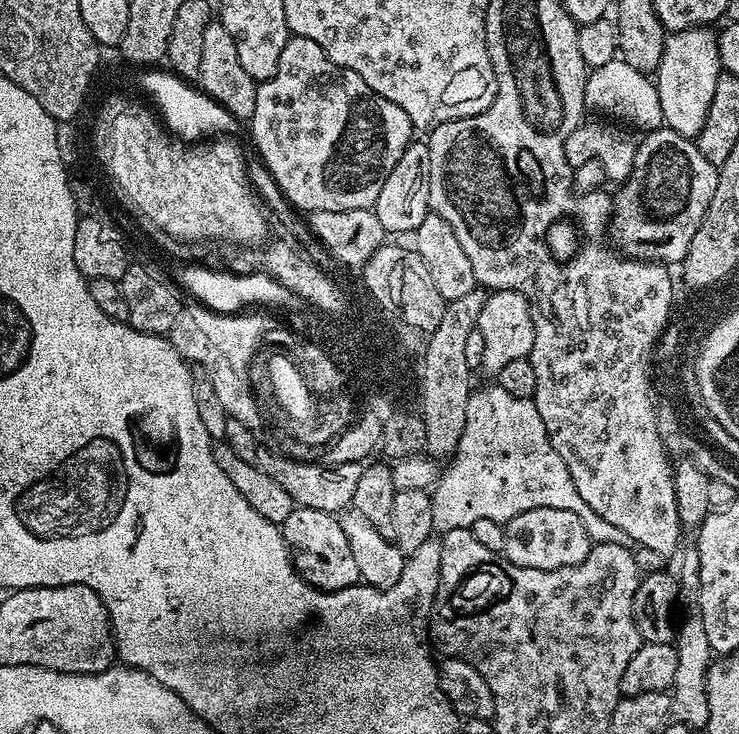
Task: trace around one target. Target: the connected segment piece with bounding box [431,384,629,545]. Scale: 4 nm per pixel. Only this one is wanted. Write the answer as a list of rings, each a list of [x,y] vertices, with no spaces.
[[[497,384],[471,391],[466,406],[464,430],[450,463],[452,464],[443,471],[431,495],[433,511],[431,524],[435,533],[443,534],[454,529],[471,528],[479,519],[505,524],[510,518],[517,517],[527,510],[560,509],[570,510],[582,518],[593,543],[625,545],[629,541],[624,530],[602,518],[584,502],[578,493],[578,488],[574,486],[566,462],[562,461],[562,456],[553,449],[546,424],[542,421],[542,416],[531,397],[517,398]]]

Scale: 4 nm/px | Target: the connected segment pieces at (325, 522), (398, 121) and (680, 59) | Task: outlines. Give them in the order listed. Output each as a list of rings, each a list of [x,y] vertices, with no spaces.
[[[293,507],[290,518],[282,526],[284,541],[288,547],[288,555],[292,557],[292,567],[301,578],[313,588],[321,588],[323,592],[333,592],[339,588],[348,588],[360,580],[358,565],[354,562],[354,553],[350,550],[350,542],[342,531],[339,519],[331,512],[310,510],[309,508]]]
[[[289,35],[286,46],[282,46],[282,58],[278,58],[276,73],[268,80],[259,81],[256,85],[256,105],[250,127],[252,127],[252,140],[256,143],[255,155],[262,157],[264,165],[270,170],[274,182],[278,182],[288,203],[304,214],[318,210],[372,208],[382,190],[382,182],[386,182],[386,178],[390,178],[390,170],[394,170],[394,166],[398,166],[398,158],[402,158],[402,154],[414,140],[412,123],[406,110],[402,110],[402,106],[394,106],[394,102],[390,102],[379,96],[374,90],[370,90],[370,86],[366,86],[364,79],[358,74],[354,74],[354,70],[339,68],[334,62],[330,62],[326,50],[322,50],[322,46],[318,46],[318,42],[310,42],[310,38],[293,35]]]
[[[711,27],[687,28],[685,32],[671,33],[665,39],[660,65],[654,73],[658,102],[662,102],[664,124],[678,134],[694,138],[706,122],[714,90],[722,75],[720,42]]]

